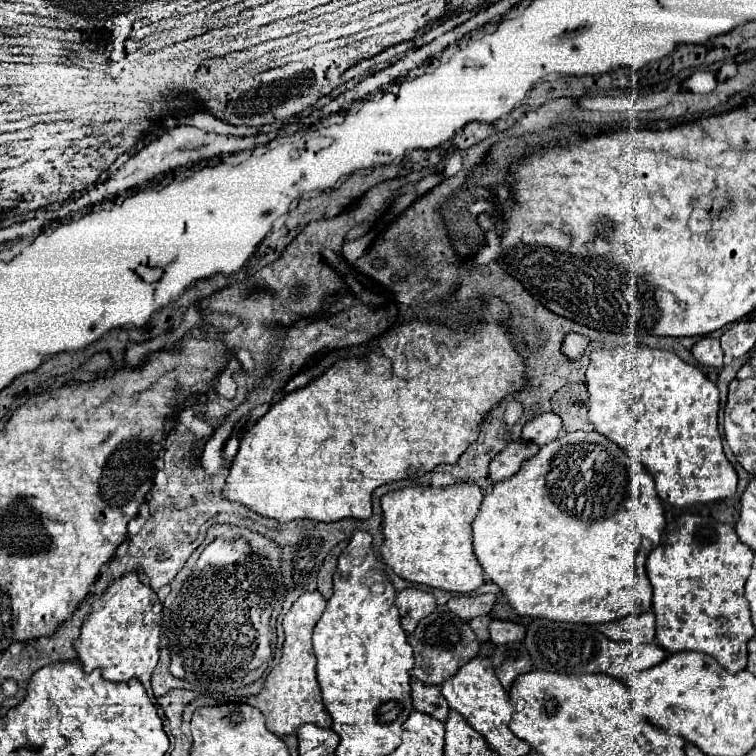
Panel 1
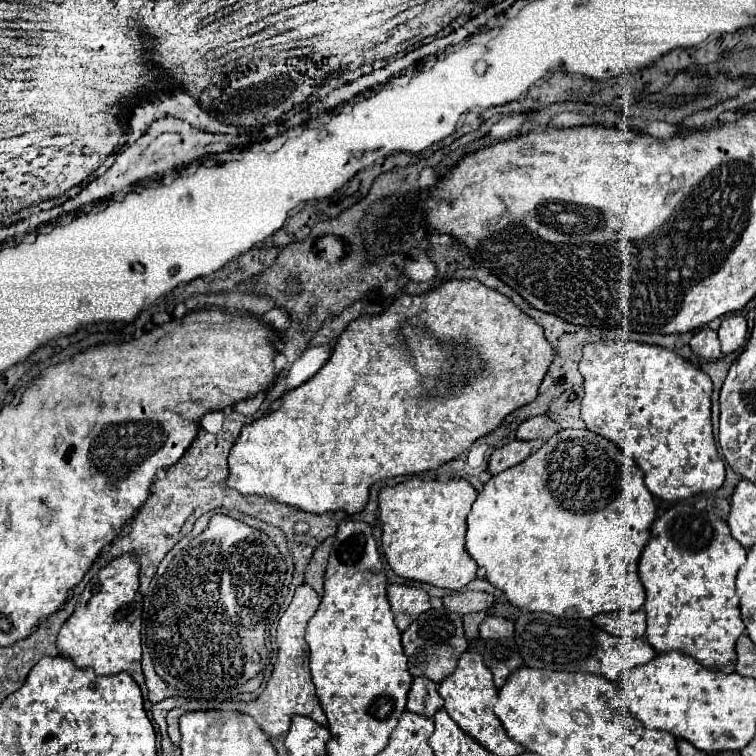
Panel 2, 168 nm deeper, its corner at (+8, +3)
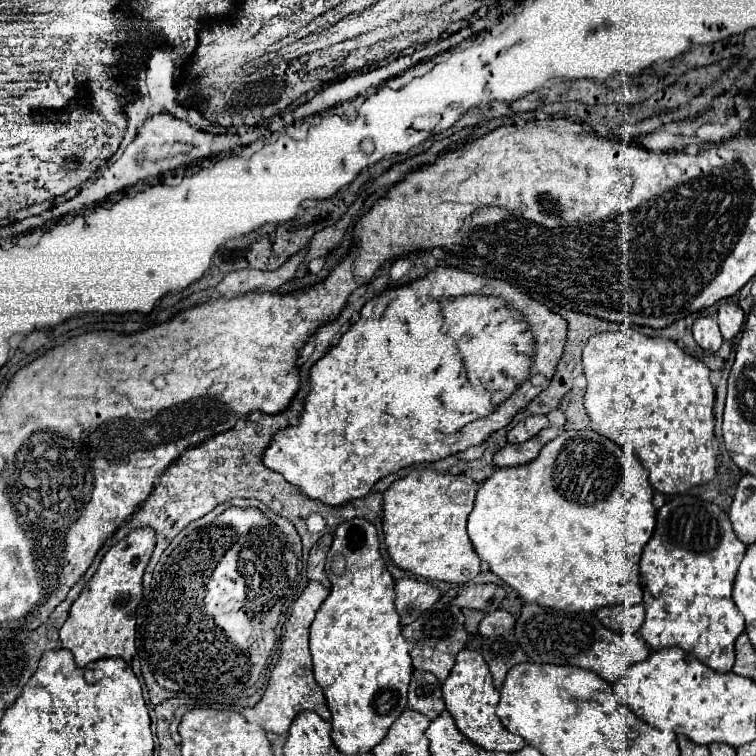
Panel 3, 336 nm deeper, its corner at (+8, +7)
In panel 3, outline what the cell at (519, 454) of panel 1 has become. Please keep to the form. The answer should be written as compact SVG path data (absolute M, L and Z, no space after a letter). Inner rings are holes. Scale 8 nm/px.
M550 426L542 432L538 432L534 438L530 438L528 442L522 444L506 444L504 448L500 448L494 454L494 466L496 468L510 468L510 466L520 466L526 464L530 460L534 460L540 452L540 448L550 442L554 436L558 436L560 430L556 426Z

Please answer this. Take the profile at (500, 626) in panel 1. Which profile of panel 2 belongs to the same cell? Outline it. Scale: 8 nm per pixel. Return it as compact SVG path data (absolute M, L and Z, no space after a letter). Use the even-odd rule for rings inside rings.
M488 616L480 624L480 636L482 638L506 638L514 634L514 624L500 616Z

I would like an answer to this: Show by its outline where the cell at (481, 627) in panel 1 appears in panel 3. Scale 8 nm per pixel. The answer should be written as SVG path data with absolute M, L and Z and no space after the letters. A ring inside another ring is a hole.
M462 610L462 614L466 616L466 630L470 632L470 634L474 634L474 632L478 632L478 624L482 622L482 612L478 612L478 610Z

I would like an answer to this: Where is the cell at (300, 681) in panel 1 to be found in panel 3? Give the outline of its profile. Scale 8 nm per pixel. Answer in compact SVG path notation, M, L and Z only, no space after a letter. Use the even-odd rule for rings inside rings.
M308 582L306 590L294 602L292 612L288 616L286 632L284 632L284 638L282 638L282 644L280 644L280 658L278 658L278 664L274 666L274 670L270 674L270 682L268 682L268 688L266 688L262 700L254 708L234 708L248 722L258 724L268 734L276 734L276 736L288 734L292 720L296 718L298 712L304 712L304 710L312 710L318 716L322 716L324 720L330 720L330 710L326 706L322 688L318 688L314 674L312 674L312 656L310 656L310 650L308 650L308 628L314 620L316 610L326 600L326 596L328 596L328 590L322 584Z

